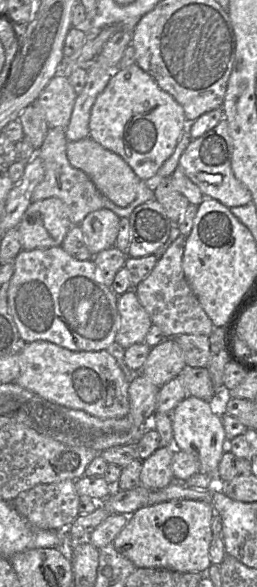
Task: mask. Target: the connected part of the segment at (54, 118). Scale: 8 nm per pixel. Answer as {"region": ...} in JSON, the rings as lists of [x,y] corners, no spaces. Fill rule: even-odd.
{"region":[[[59,72],[49,81],[35,101],[43,111],[49,128],[61,127],[65,129],[67,127],[77,95],[67,73]]]}

